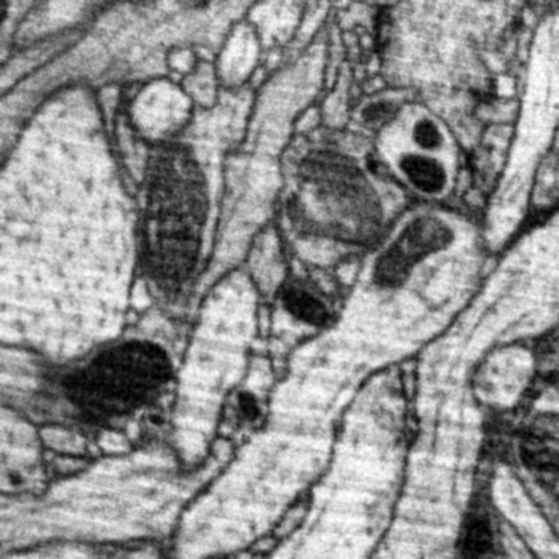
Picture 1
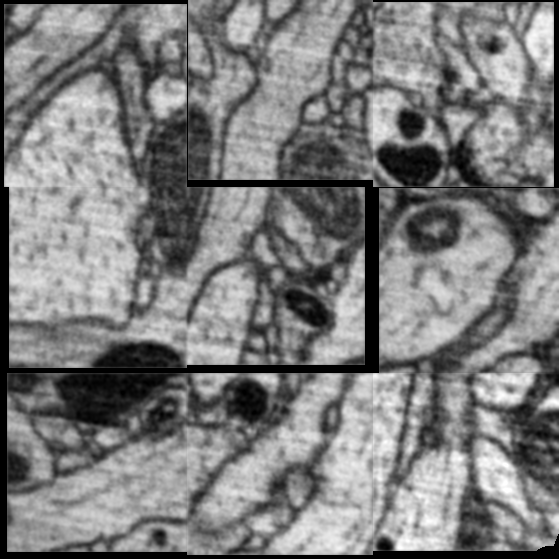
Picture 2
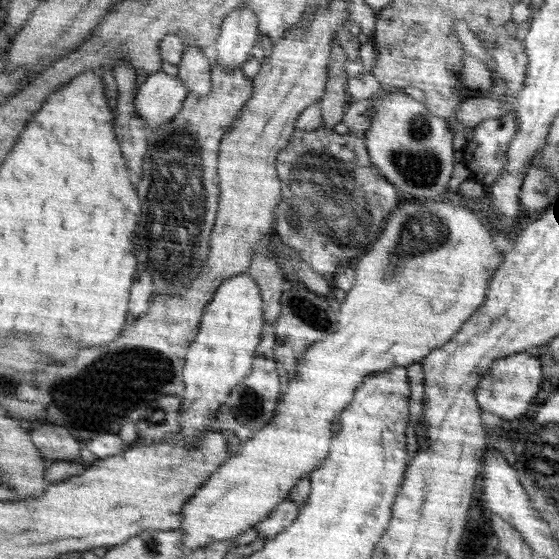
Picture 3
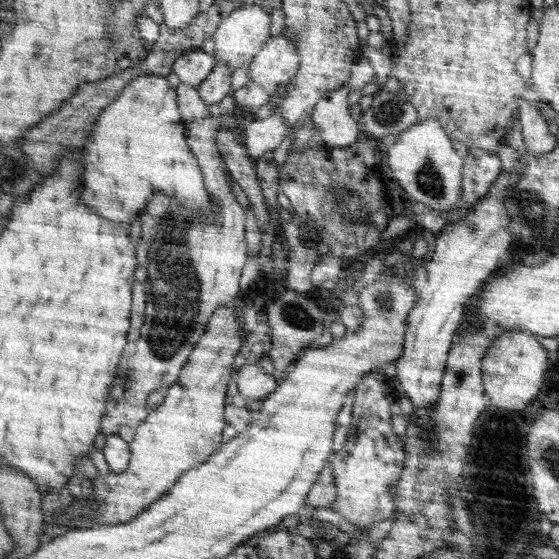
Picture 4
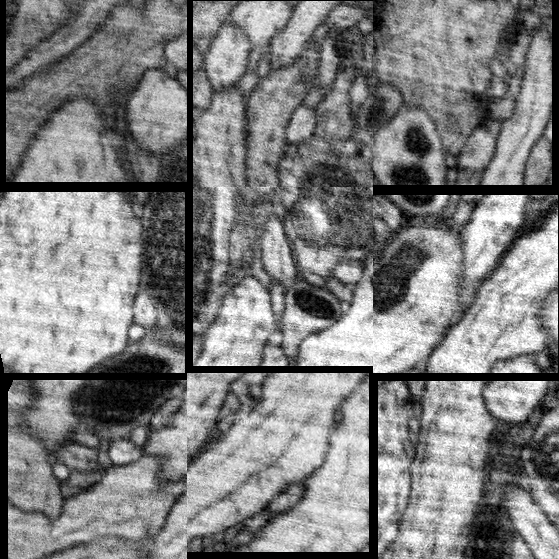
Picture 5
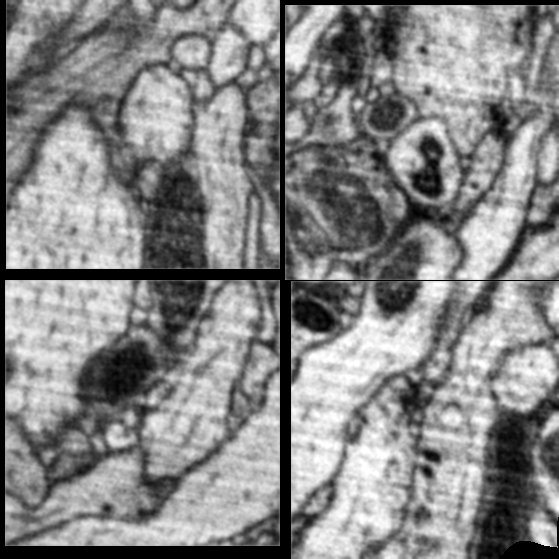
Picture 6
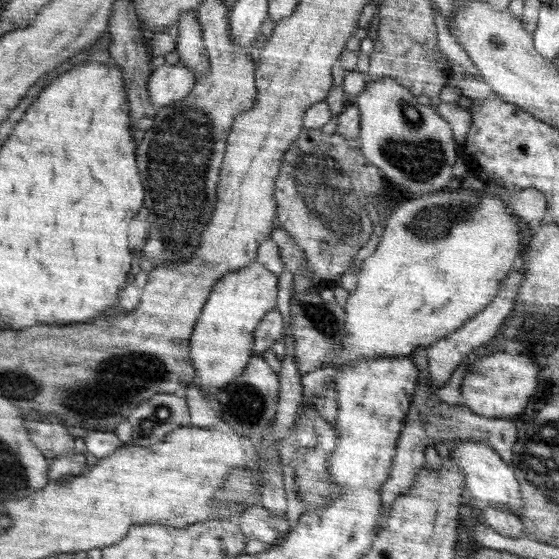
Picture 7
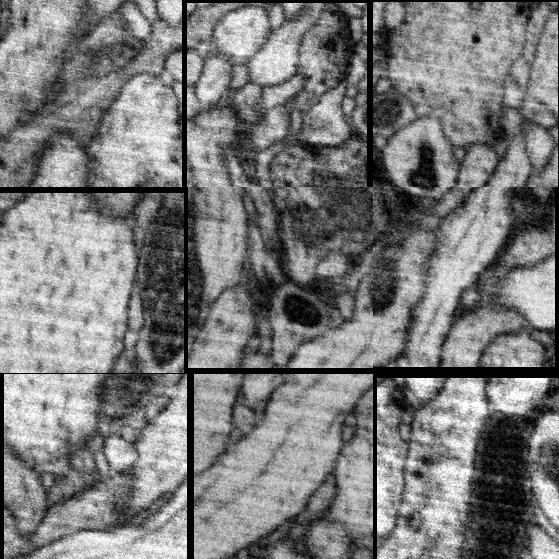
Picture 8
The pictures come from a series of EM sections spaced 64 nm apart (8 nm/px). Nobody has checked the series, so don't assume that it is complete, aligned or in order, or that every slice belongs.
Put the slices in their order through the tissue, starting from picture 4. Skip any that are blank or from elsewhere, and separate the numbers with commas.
4, 8, 6, 5, 1, 3, 2, 7

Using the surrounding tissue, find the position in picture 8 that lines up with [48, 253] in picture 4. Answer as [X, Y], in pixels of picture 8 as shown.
[45, 259]

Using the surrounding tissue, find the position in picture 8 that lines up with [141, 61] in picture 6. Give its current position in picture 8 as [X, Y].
[131, 72]

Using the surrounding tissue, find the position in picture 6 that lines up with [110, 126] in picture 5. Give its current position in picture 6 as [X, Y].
[110, 120]

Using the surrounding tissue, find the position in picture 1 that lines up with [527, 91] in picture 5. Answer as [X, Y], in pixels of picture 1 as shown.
[535, 91]

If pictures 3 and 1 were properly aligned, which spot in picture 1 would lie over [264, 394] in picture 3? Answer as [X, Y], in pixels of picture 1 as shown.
[261, 394]

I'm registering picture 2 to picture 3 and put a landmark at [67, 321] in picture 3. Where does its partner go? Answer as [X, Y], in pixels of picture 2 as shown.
[75, 316]

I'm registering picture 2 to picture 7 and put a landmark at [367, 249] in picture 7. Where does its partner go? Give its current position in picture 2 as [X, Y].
[359, 241]

